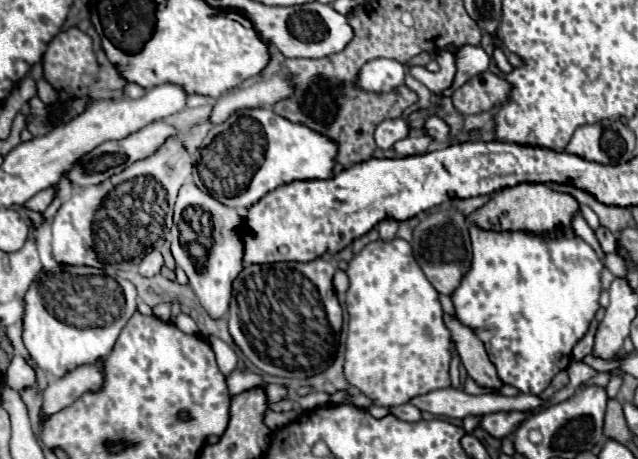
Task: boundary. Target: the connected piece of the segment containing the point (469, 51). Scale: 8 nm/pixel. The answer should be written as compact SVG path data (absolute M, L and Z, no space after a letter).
M464 46L456 52L456 64L458 64L456 66L458 72L456 72L452 90L460 88L468 78L486 72L488 64L490 64L490 56L478 46Z

